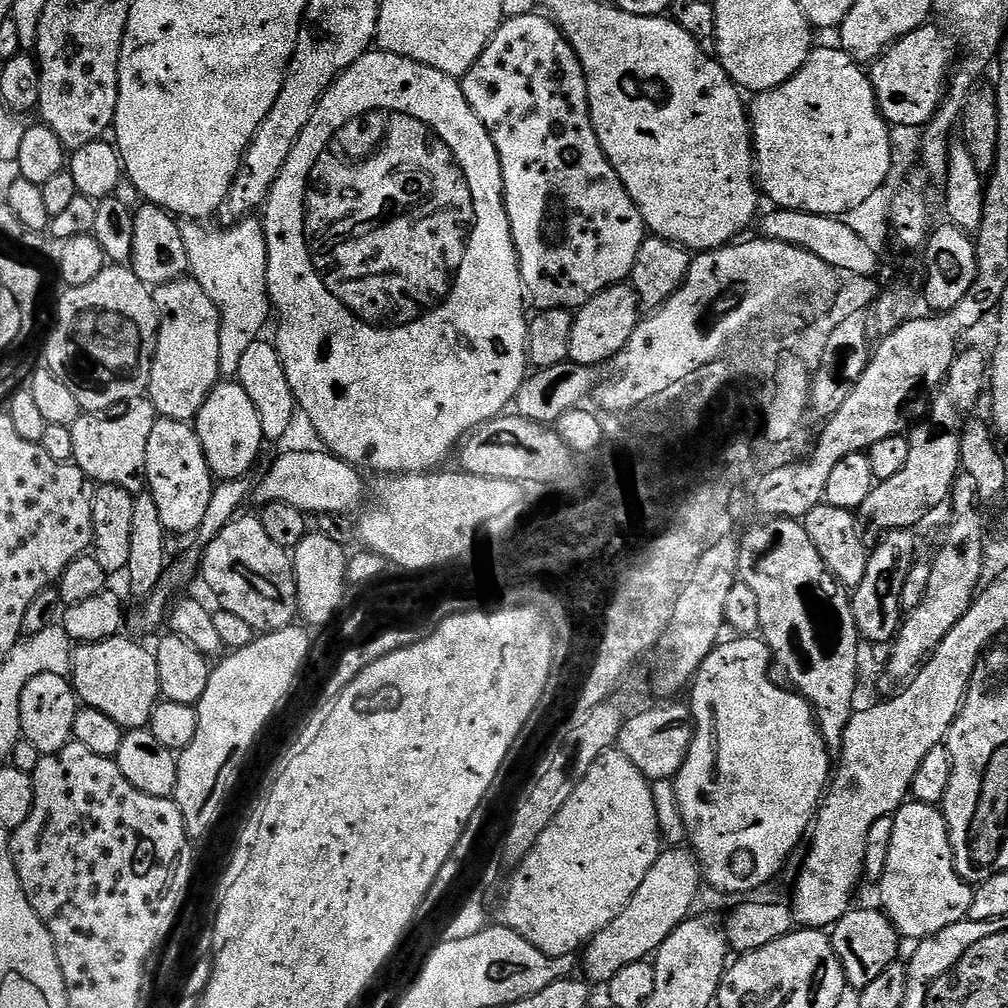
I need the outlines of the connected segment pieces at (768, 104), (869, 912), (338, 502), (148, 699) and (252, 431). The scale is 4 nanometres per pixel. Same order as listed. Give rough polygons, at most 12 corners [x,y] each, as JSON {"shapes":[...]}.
{"shapes":[[[817,47],[750,104],[758,188],[841,217],[886,182],[869,73]],[[853,907],[830,929],[849,989],[897,963],[883,911]],[[327,450],[284,452],[258,484],[264,502],[352,514],[366,480]],[[121,634],[76,644],[81,705],[125,730],[162,699],[155,651]],[[238,382],[213,388],[194,427],[217,481],[247,477],[266,444]]]}

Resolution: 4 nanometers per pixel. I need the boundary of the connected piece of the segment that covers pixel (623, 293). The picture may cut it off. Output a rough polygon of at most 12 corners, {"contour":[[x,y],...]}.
{"contour":[[631,283],[575,313],[568,360],[607,365],[642,319]]}

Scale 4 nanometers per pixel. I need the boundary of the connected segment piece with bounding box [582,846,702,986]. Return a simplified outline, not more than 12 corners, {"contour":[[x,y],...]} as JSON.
{"contour":[[661,851],[626,910],[588,941],[593,985],[648,960],[693,915],[702,869]]}

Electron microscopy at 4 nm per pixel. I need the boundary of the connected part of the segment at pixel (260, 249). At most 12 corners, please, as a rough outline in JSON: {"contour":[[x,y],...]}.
{"contour":[[179,217],[188,272],[220,315],[218,366],[235,377],[268,315],[259,219],[217,232]]}

